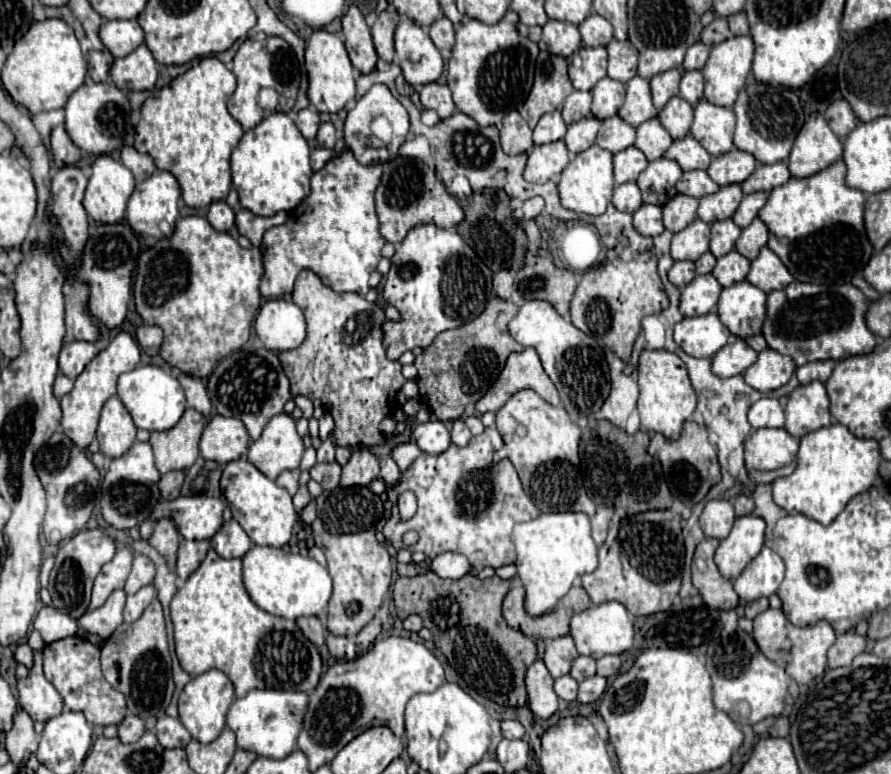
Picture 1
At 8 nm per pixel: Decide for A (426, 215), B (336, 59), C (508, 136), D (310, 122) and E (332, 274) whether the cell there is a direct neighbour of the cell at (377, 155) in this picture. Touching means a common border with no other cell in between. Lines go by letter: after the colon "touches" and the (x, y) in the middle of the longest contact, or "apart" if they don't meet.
A: touches (390, 159)
B: touches (353, 106)
C: apart
D: apart
E: touches (361, 162)

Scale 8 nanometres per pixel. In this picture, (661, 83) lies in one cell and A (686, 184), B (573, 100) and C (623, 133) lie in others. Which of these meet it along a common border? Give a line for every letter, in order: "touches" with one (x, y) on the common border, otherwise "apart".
A: apart
B: apart
C: apart

